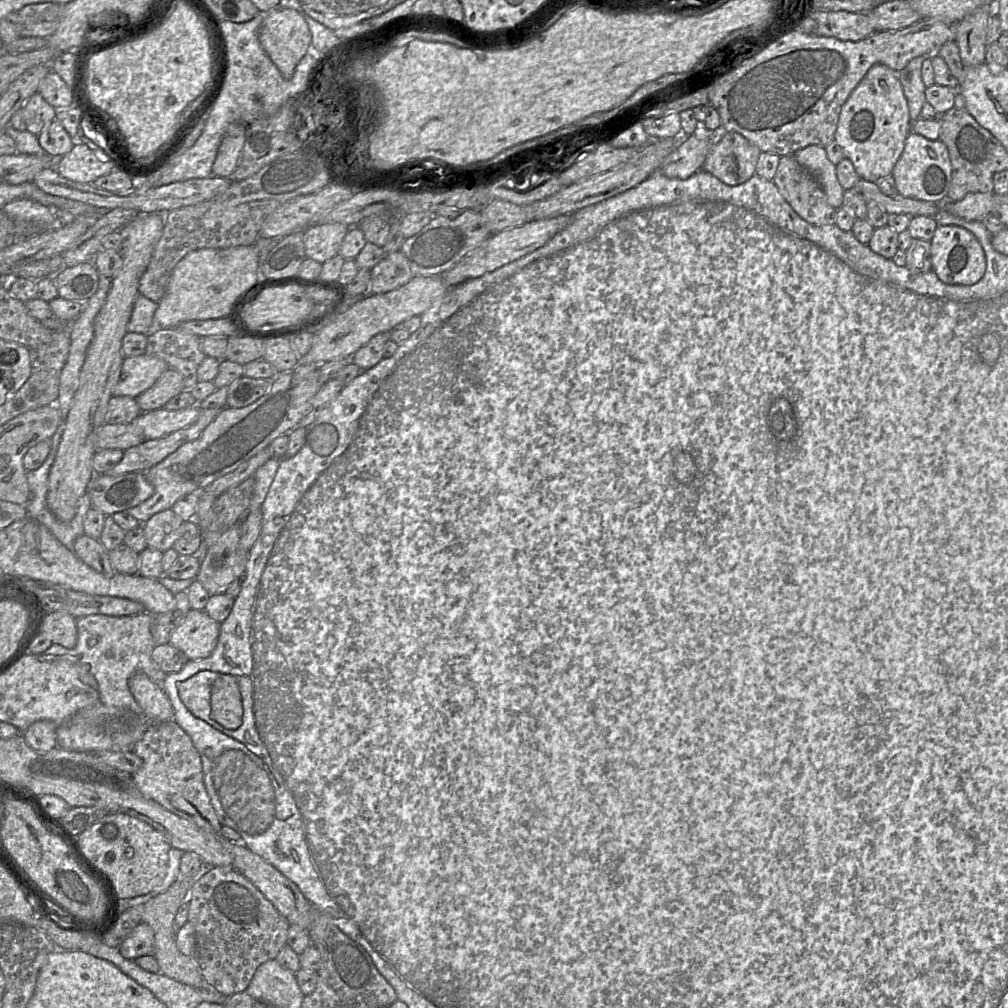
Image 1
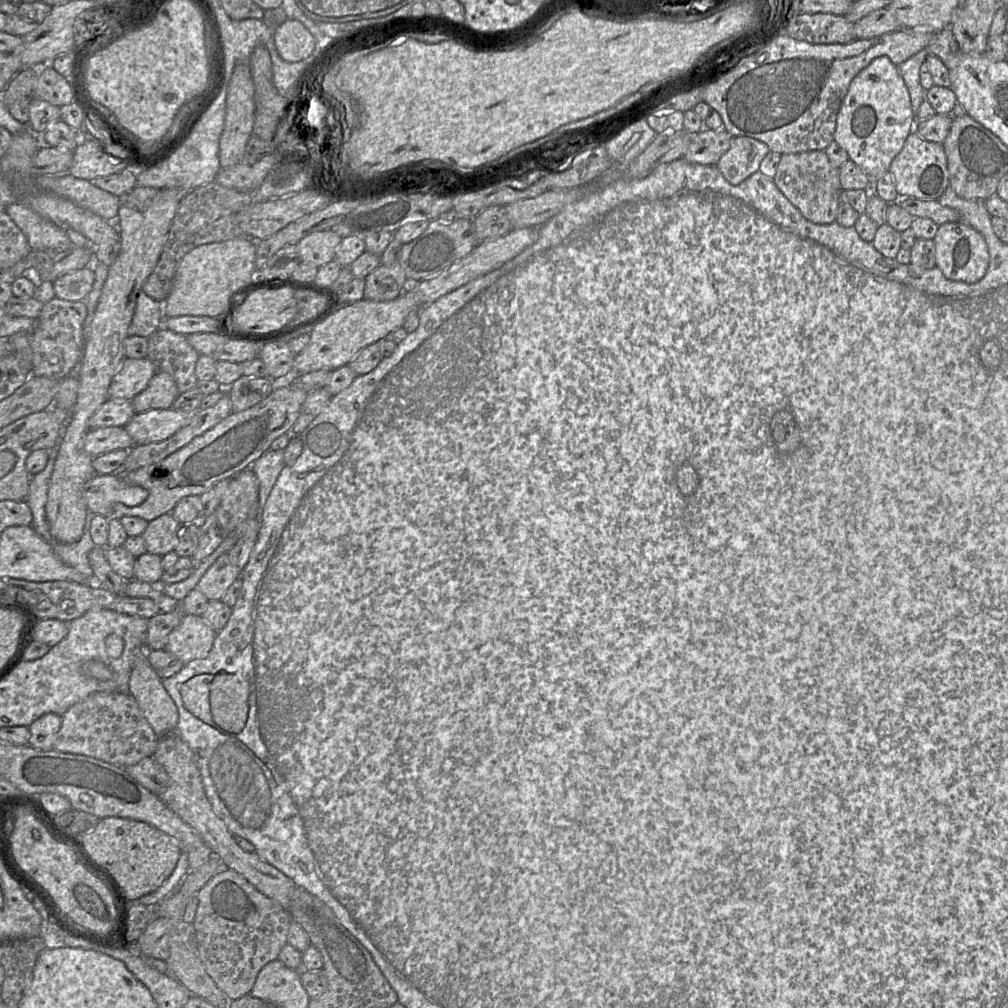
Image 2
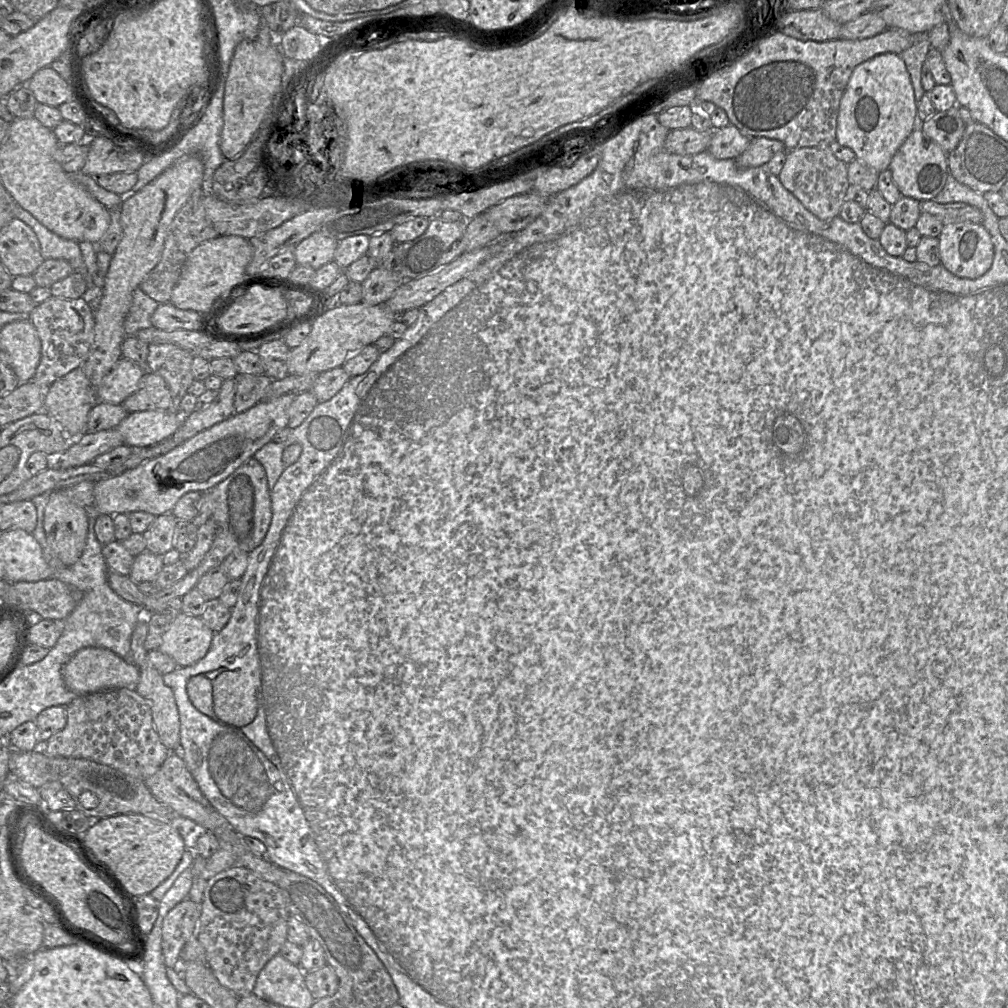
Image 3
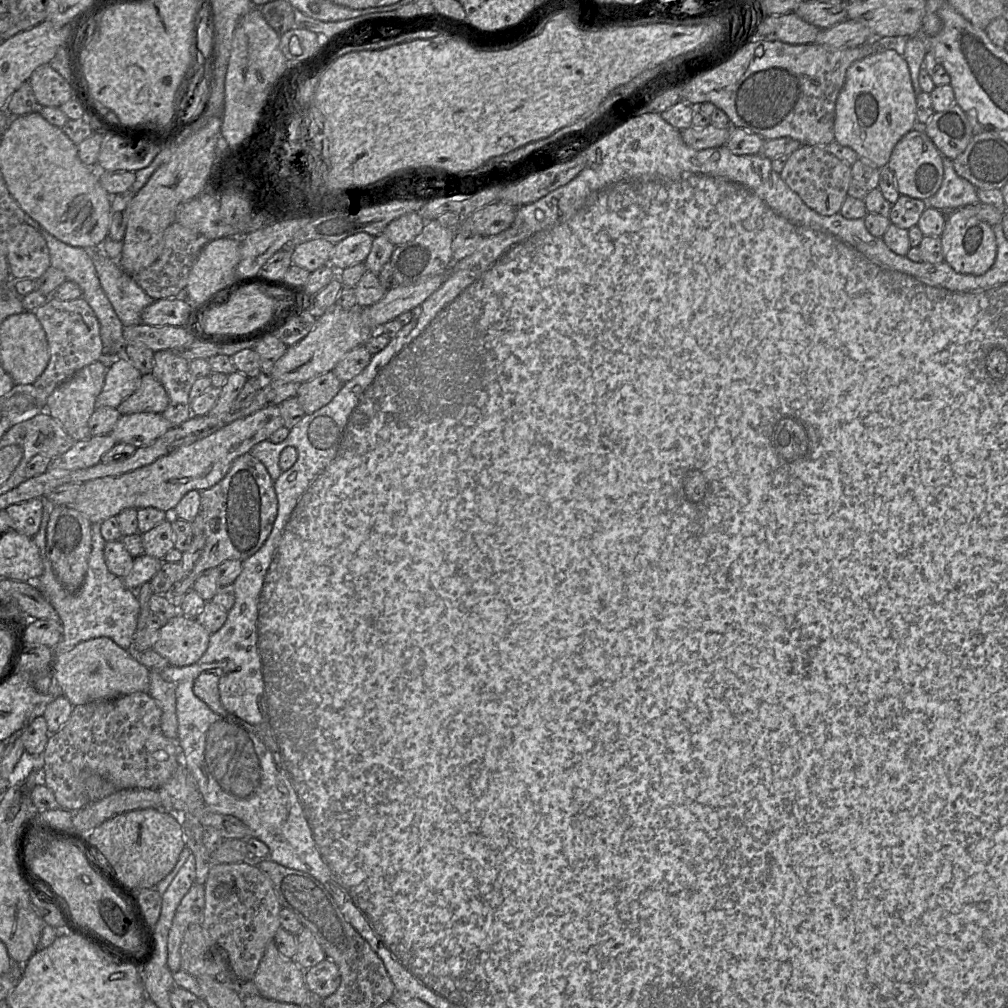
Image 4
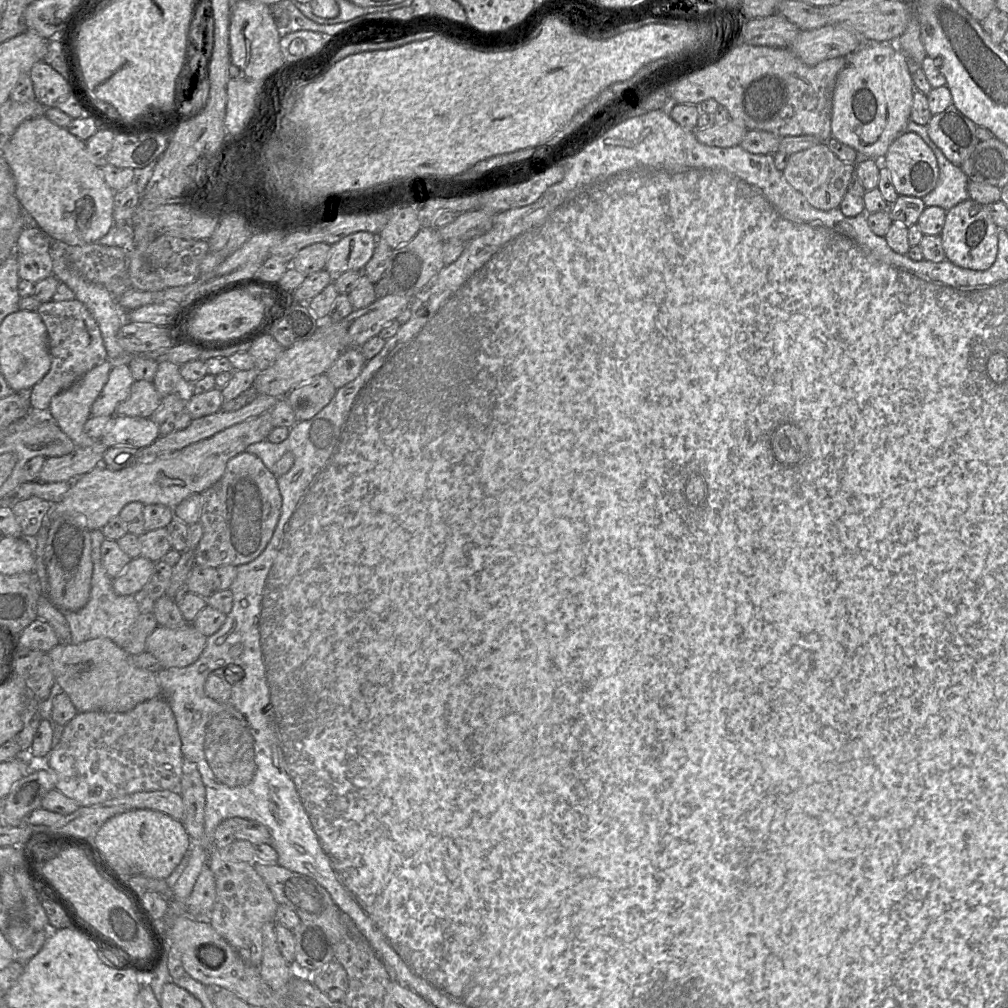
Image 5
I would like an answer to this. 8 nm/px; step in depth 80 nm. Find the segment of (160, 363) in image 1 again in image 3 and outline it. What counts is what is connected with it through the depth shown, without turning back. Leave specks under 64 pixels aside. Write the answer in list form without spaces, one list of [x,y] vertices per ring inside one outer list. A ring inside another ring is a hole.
[[[121,357],[96,389],[98,401],[122,404],[140,386],[145,367]]]

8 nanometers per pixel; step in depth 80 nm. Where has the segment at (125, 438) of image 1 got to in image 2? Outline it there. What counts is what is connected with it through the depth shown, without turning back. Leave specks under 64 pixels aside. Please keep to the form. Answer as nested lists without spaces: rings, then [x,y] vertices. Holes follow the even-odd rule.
[[[118,426],[90,429],[84,439],[84,450],[92,457],[118,449],[130,450],[133,446],[125,428]]]

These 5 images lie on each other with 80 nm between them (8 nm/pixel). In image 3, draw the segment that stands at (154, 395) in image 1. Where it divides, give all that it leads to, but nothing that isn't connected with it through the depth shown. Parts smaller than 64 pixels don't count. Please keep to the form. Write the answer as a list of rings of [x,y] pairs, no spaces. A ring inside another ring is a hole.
[[[146,371],[139,388],[121,404],[128,413],[148,410],[168,410],[172,400],[162,376]]]

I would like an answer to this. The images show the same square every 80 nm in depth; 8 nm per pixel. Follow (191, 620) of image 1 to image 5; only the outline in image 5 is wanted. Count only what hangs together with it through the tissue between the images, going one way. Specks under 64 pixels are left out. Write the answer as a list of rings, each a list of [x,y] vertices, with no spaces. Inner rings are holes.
[[[192,623],[170,629],[159,626],[148,636],[145,651],[151,653],[163,668],[182,668],[194,663],[207,642]]]

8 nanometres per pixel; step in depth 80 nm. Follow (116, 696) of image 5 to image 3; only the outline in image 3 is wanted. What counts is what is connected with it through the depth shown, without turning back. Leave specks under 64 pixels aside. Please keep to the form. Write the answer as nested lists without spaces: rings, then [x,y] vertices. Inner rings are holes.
[[[86,647],[77,651],[63,666],[66,687],[77,696],[108,689],[135,688],[140,679],[139,669],[130,659],[124,659],[107,648]]]

